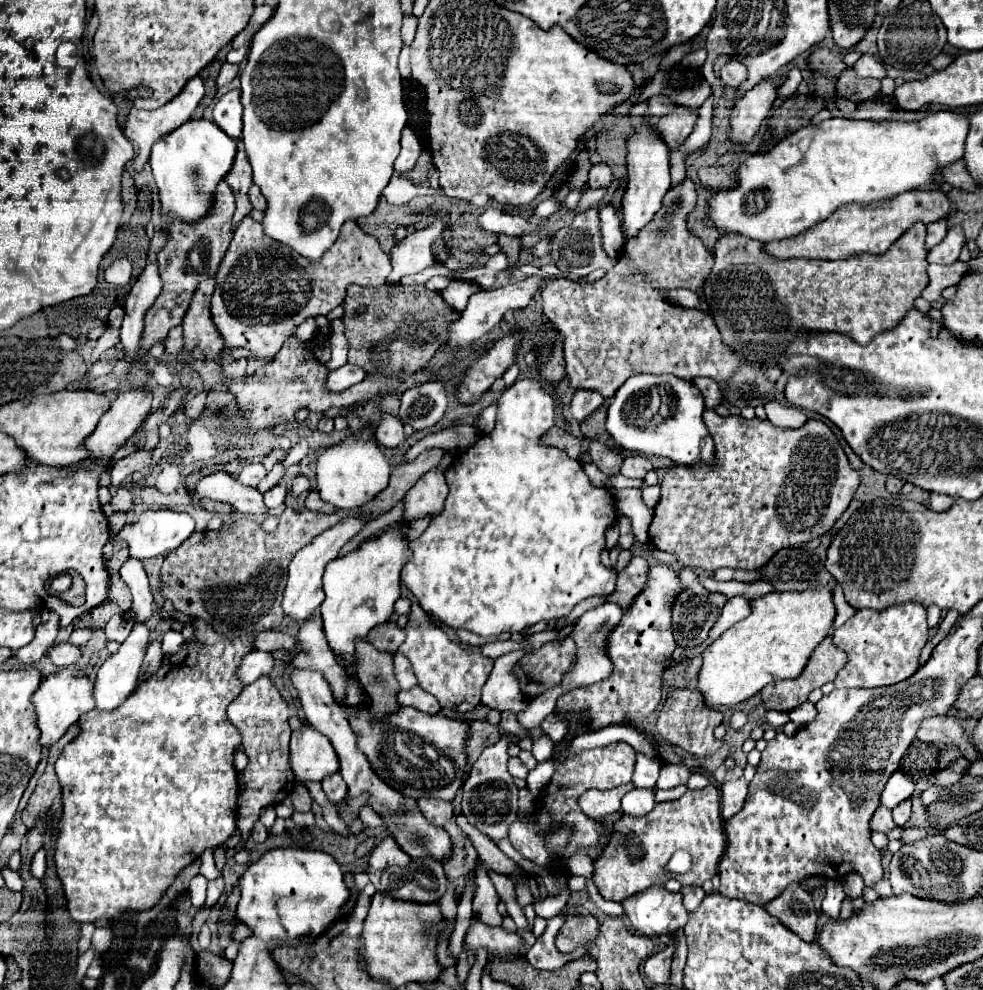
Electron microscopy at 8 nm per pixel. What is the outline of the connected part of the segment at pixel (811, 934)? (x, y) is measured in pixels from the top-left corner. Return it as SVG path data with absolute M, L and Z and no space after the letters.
M792 883L786 891L766 905L766 911L780 919L790 931L794 931L804 941L816 939L816 921L818 913L814 909L812 897L808 891L800 887L800 883Z

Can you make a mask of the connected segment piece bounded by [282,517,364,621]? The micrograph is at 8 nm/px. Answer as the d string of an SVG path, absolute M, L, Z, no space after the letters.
M348 517L340 525L334 525L332 529L320 533L318 537L312 539L306 547L302 547L296 557L292 559L288 567L288 585L284 589L284 599L282 599L282 609L284 615L290 617L292 621L304 621L308 615L316 613L320 609L320 601L324 601L324 591L322 591L322 575L324 567L338 557L338 551L364 527L364 521L358 517Z

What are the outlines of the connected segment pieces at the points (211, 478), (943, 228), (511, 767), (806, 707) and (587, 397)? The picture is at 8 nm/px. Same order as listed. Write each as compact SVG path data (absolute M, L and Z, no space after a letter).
M214 473L198 481L196 491L192 493L192 499L198 503L202 499L214 499L232 505L240 513L252 513L262 515L270 509L264 505L264 497L258 489L248 489L240 485L234 477L228 473Z
M940 219L940 221L936 221L936 223L930 223L930 225L928 225L926 247L928 247L928 249L936 247L936 245L946 237L946 231L948 231L948 223L946 223L946 219Z
M510 757L507 763L507 768L509 773L513 777L523 778L523 779L527 777L529 771L526 768L526 766L523 765L523 763L520 761L518 757Z
M804 703L800 707L796 707L794 711L790 711L790 721L796 725L796 727L804 727L806 723L810 723L812 719L816 717L816 707L814 703Z
M576 391L574 397L572 397L572 403L570 403L570 413L576 421L584 421L588 415L592 415L600 405L604 403L604 397L602 393L598 391Z

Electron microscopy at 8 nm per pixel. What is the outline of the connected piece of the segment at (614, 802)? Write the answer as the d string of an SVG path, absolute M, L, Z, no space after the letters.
M632 783L628 785L620 785L616 789L608 789L608 791L596 791L590 789L580 797L580 807L582 811L592 817L592 819L600 819L606 815L612 815L620 809L620 799L624 793L628 793L630 789L634 789Z

